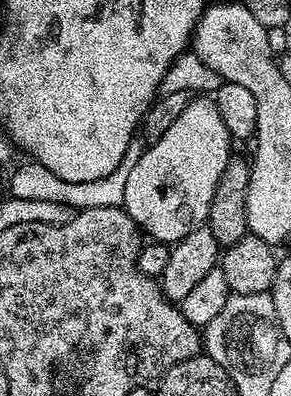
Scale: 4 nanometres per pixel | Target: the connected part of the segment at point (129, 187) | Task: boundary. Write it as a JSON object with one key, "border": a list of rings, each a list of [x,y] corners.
{"border":[[[207,95],[196,96],[177,115],[169,131],[150,142],[137,163],[126,170],[122,208],[148,238],[166,243],[180,241],[206,222],[217,181],[233,156],[231,145],[232,135],[221,123],[214,100]]]}

